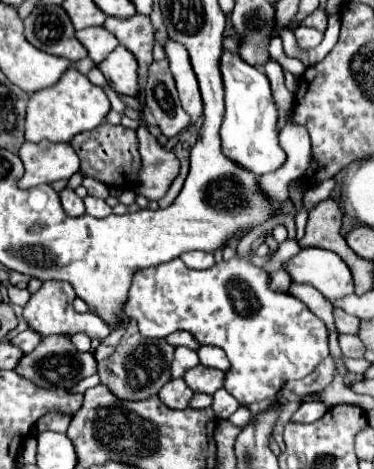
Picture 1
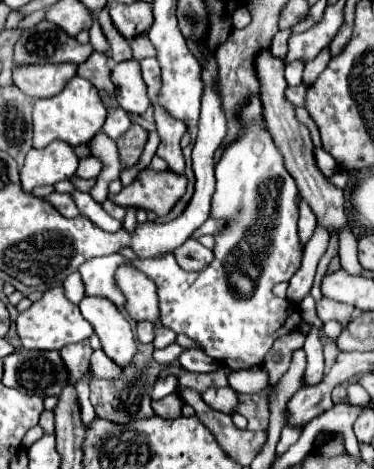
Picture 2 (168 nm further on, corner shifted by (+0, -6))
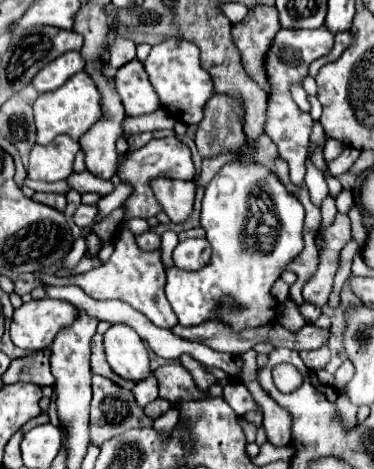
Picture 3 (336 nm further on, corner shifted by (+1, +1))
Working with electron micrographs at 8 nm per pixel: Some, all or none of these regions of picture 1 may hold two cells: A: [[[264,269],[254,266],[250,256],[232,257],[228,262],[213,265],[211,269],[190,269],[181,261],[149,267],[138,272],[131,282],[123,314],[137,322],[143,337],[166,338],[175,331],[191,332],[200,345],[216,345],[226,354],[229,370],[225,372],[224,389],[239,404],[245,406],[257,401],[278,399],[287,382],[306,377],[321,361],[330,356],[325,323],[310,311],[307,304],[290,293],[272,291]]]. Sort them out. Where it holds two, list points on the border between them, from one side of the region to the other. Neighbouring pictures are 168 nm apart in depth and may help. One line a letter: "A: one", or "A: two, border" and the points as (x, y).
A: one

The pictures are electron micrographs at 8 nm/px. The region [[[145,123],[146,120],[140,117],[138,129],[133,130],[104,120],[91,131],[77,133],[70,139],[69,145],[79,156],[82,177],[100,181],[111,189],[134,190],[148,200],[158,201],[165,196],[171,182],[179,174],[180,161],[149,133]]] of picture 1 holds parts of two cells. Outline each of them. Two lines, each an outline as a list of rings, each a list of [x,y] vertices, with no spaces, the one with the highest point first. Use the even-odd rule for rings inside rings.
[[[140,117],[136,130],[139,154],[142,159],[140,186],[134,192],[148,200],[158,201],[165,196],[171,182],[180,171],[180,161],[172,151],[165,149],[147,129],[146,120]]]
[[[104,120],[91,131],[77,133],[70,139],[69,145],[79,156],[79,171],[82,177],[100,181],[111,189],[121,189],[124,192],[140,186],[142,159],[138,150],[136,130],[126,128],[123,124],[113,125]]]

